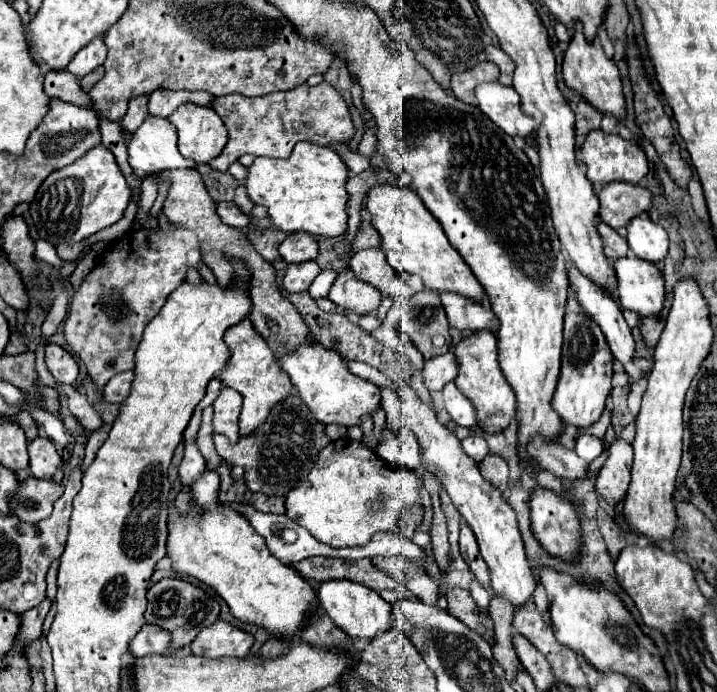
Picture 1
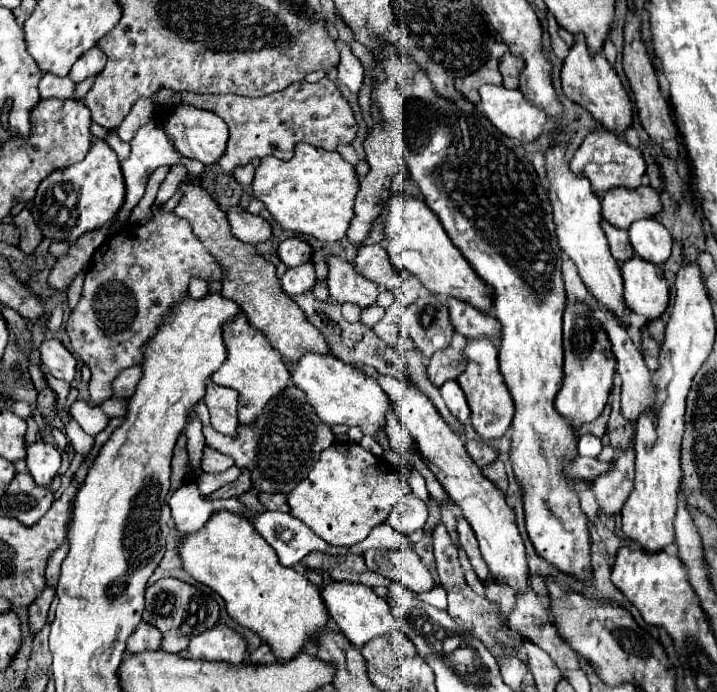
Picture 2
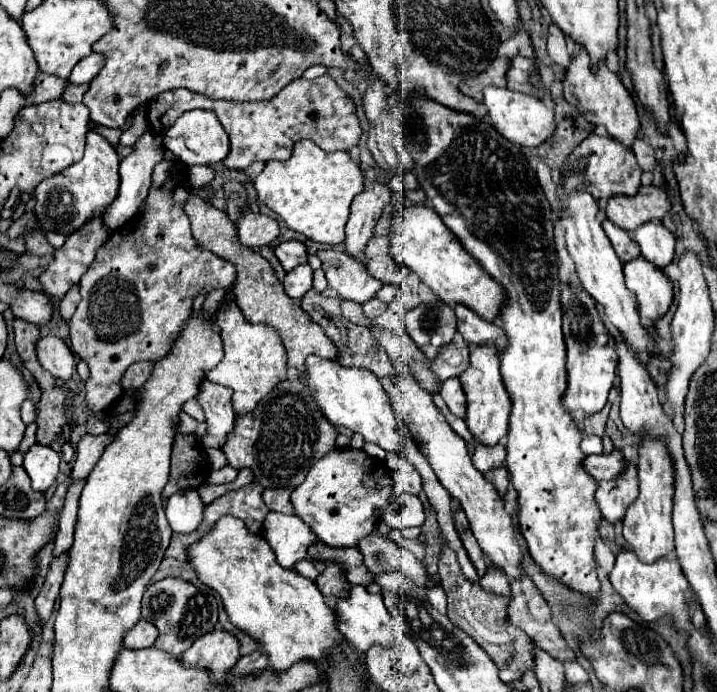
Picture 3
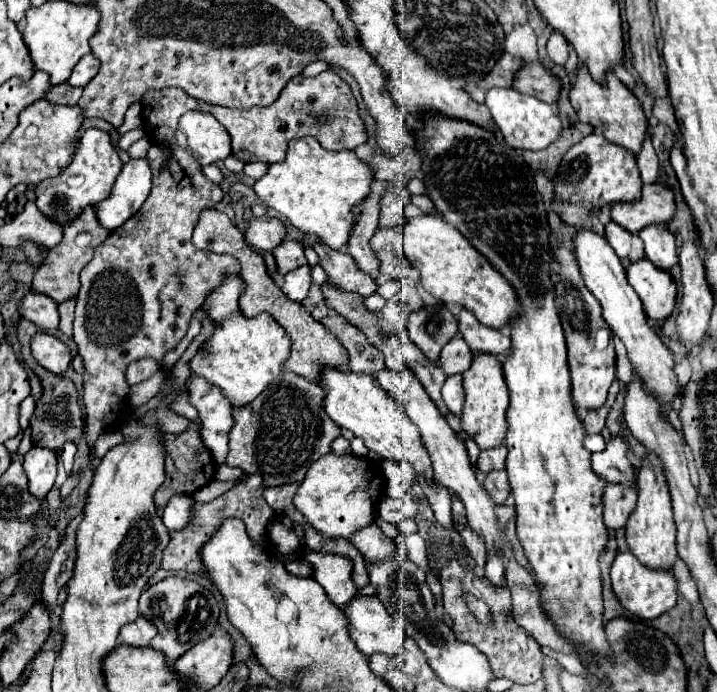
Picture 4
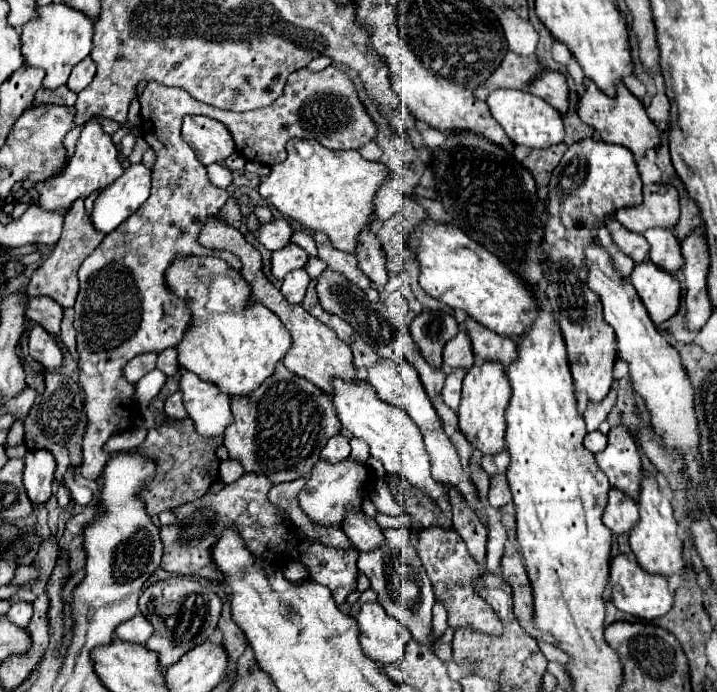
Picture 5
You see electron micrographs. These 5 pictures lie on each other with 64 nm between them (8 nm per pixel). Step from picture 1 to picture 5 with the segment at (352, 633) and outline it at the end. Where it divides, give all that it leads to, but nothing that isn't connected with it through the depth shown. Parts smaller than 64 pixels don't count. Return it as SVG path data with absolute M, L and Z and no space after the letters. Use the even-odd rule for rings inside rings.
M366 602L356 614L362 652L376 662L396 662L410 640L408 628L388 616L378 602Z

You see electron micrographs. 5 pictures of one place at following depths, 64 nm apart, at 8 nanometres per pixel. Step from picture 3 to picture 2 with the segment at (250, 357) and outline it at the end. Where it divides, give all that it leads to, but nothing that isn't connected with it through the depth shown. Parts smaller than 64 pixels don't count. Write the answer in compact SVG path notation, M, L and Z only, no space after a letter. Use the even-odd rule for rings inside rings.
M240 314L232 324L224 324L224 344L228 350L228 358L212 374L212 380L218 386L228 386L228 388L238 390L238 394L240 394L238 420L240 420L240 424L248 426L248 424L254 424L258 416L262 416L264 406L274 396L278 396L292 384L290 372L288 372L288 366L284 364L280 352L276 352L272 348L272 344L268 344L268 340L262 332L256 332L248 324L244 314Z

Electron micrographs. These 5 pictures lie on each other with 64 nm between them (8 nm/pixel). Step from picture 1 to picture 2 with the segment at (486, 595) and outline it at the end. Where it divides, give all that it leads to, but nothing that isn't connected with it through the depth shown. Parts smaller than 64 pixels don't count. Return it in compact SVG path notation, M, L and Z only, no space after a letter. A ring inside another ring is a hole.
M462 562L462 568L464 568L464 574L466 574L466 582L468 586L478 595L485 595L485 587L482 582L478 580L478 576L475 572L472 572L472 566L468 562Z

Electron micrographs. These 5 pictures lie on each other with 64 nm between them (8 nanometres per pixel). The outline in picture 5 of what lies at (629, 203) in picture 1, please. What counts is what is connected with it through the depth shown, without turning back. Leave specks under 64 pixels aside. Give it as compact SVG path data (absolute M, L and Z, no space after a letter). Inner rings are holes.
M650 184L644 186L644 202L630 208L616 210L616 220L632 230L632 232L646 232L652 226L672 228L678 222L680 206L678 206L678 192L674 186L666 184Z

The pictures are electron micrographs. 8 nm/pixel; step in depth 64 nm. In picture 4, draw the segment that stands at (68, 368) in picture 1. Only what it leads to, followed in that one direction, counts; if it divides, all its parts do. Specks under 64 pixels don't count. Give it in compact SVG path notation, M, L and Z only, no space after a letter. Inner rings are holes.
M40 332L32 340L32 356L36 358L38 364L42 364L46 370L58 376L66 376L66 370L72 364L72 354L68 346L46 332Z

